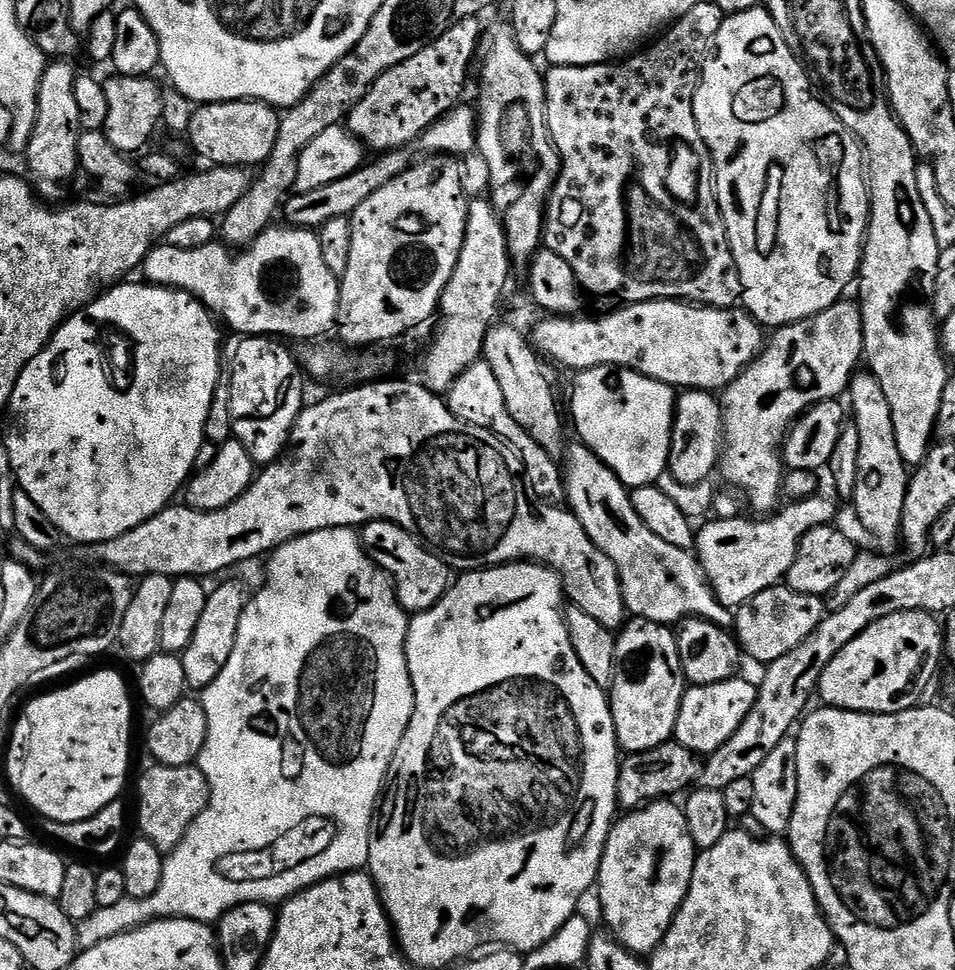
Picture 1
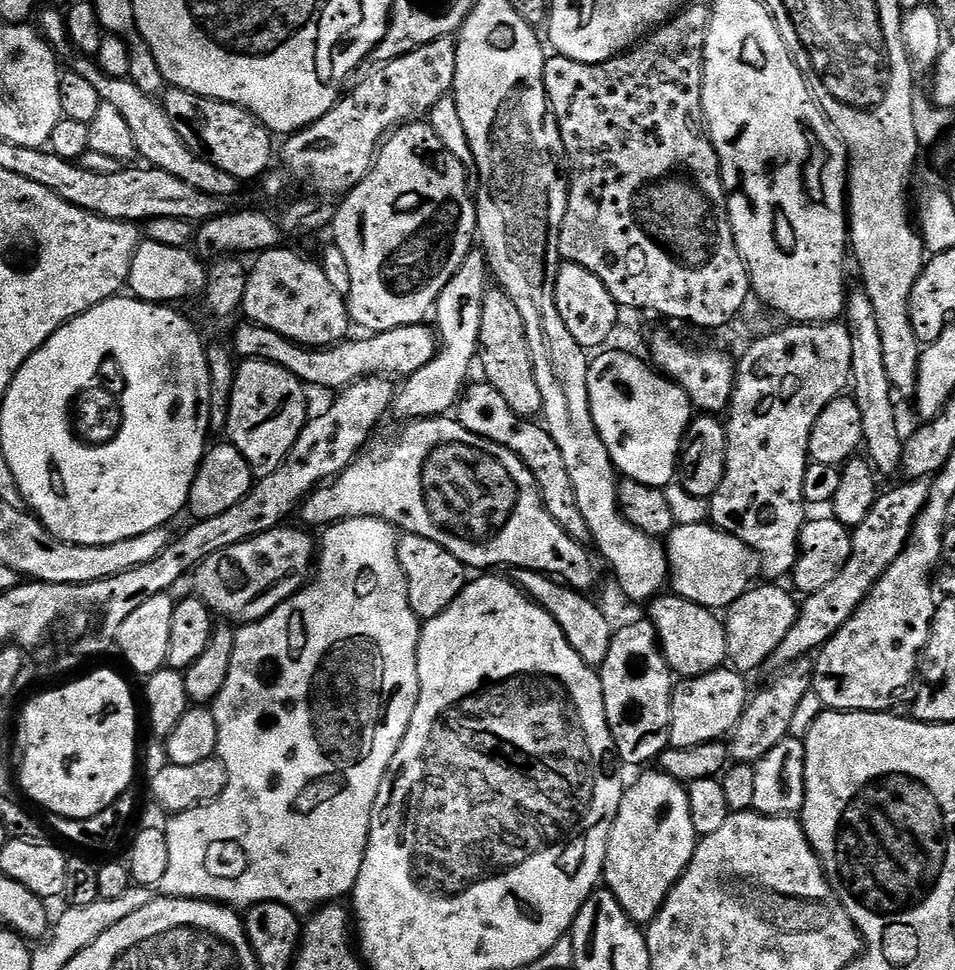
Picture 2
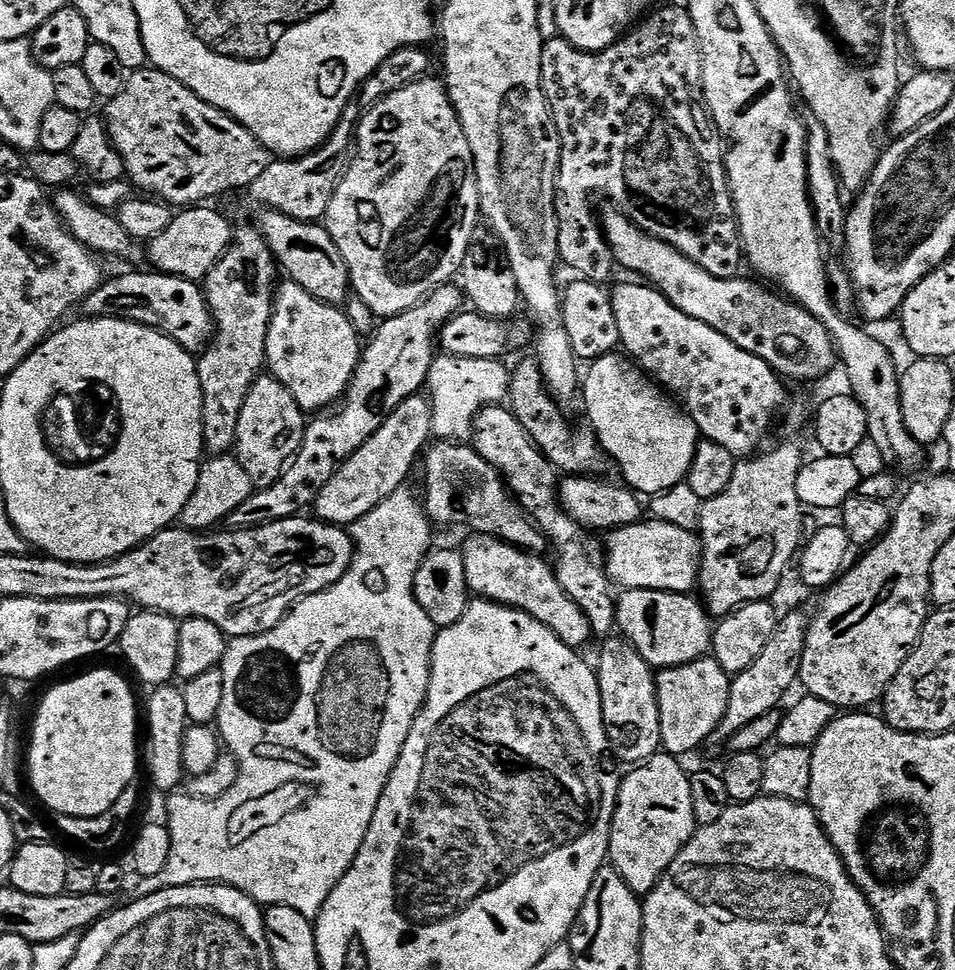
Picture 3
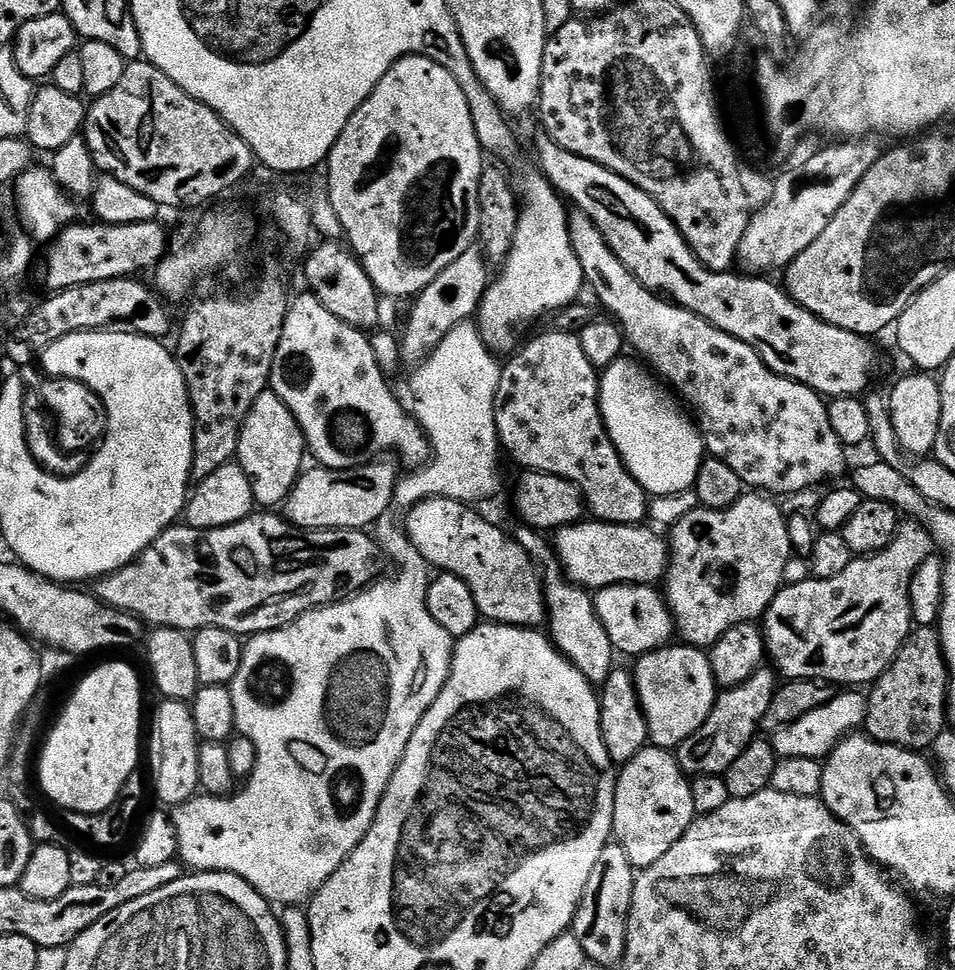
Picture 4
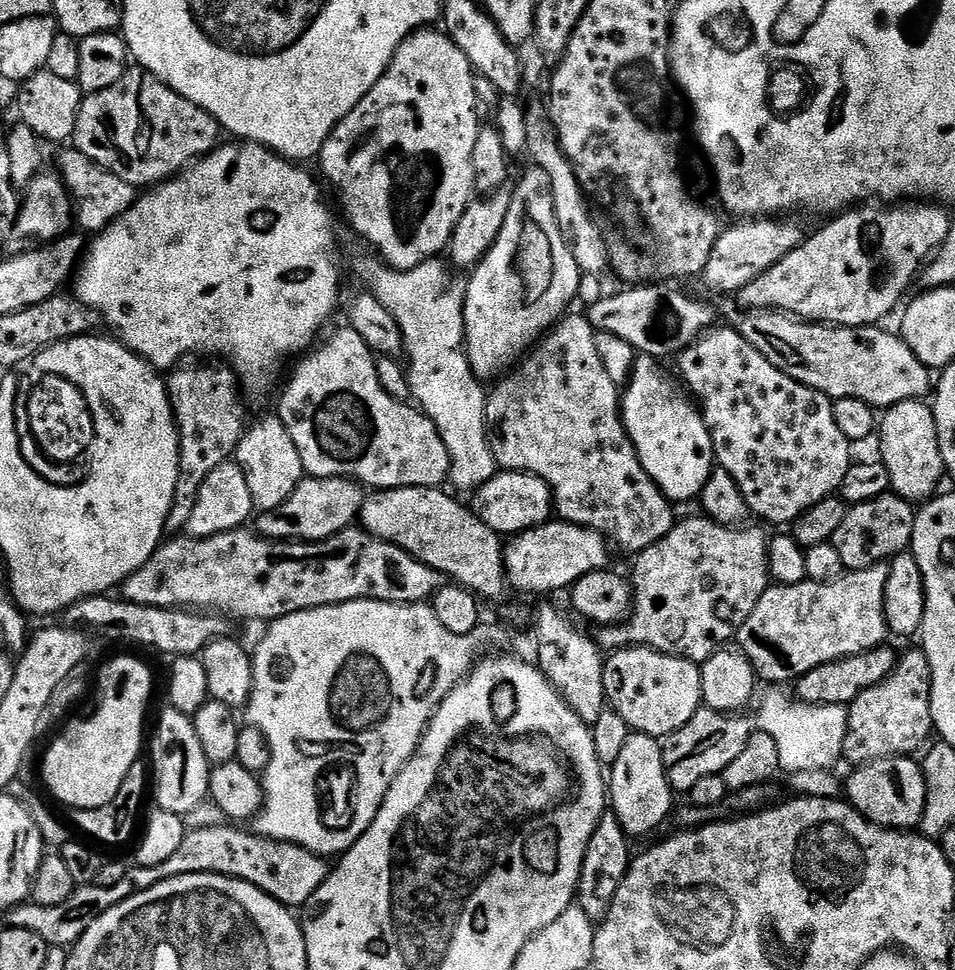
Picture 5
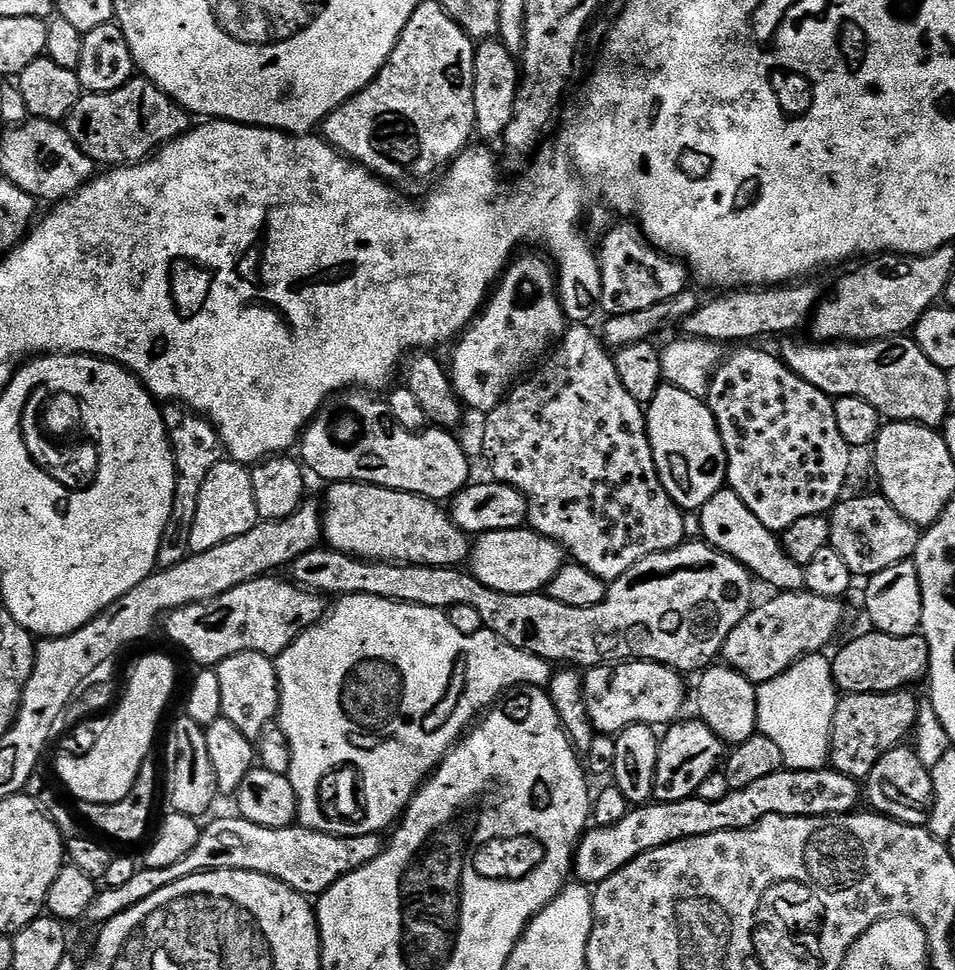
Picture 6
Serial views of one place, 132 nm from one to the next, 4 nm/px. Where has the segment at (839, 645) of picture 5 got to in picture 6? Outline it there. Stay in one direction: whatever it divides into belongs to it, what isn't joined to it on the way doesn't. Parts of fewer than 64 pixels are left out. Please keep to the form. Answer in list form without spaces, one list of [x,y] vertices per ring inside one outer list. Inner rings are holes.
[[[807,590],[781,591],[765,604],[757,603],[752,611],[730,630],[724,643],[722,660],[754,685],[765,684],[790,670],[804,656],[820,654],[844,624],[843,599],[831,600]]]

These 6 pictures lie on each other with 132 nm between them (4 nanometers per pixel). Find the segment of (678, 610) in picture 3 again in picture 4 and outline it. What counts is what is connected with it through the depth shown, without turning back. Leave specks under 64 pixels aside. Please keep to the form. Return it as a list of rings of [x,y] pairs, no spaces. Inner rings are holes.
[[[615,584],[597,588],[592,600],[617,653],[625,652],[631,658],[639,658],[655,648],[665,647],[671,641],[668,639],[674,636],[674,621],[668,601],[651,584]]]

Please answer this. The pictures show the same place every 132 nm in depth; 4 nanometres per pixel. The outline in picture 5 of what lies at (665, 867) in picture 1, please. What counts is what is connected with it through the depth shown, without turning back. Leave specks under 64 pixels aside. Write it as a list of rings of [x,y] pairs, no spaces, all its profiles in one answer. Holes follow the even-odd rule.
[[[641,732],[630,734],[618,762],[610,766],[610,808],[629,837],[648,836],[664,824],[664,819],[674,812],[674,793],[666,778],[664,749],[661,741]]]

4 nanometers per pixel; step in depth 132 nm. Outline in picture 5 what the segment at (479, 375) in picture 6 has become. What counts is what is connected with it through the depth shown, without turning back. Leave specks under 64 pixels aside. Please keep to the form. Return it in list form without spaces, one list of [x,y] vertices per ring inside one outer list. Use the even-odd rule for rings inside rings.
[[[528,166],[524,177],[512,188],[510,210],[494,246],[467,277],[468,293],[464,299],[464,347],[472,372],[482,382],[496,382],[513,371],[526,353],[560,323],[577,299],[582,273],[572,253],[572,245],[558,226],[554,214],[554,198],[550,194],[550,178],[538,167]]]

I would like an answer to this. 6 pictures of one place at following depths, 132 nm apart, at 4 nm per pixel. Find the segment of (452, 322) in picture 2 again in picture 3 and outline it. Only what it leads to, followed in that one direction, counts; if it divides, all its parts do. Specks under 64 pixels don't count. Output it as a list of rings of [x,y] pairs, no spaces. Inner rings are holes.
[[[417,394],[406,398],[406,402],[402,402],[402,406],[398,406],[388,415],[386,422],[379,430],[347,462],[337,468],[334,478],[330,478],[330,482],[326,482],[326,486],[322,486],[314,505],[315,519],[323,520],[325,524],[350,526],[354,522],[358,522],[358,518],[370,514],[370,510],[374,510],[374,506],[378,506],[386,498],[390,498],[390,494],[394,494],[394,490],[405,487],[407,480],[404,479],[411,474],[415,464],[417,467],[426,445],[432,439],[432,403],[428,401],[427,395]]]

